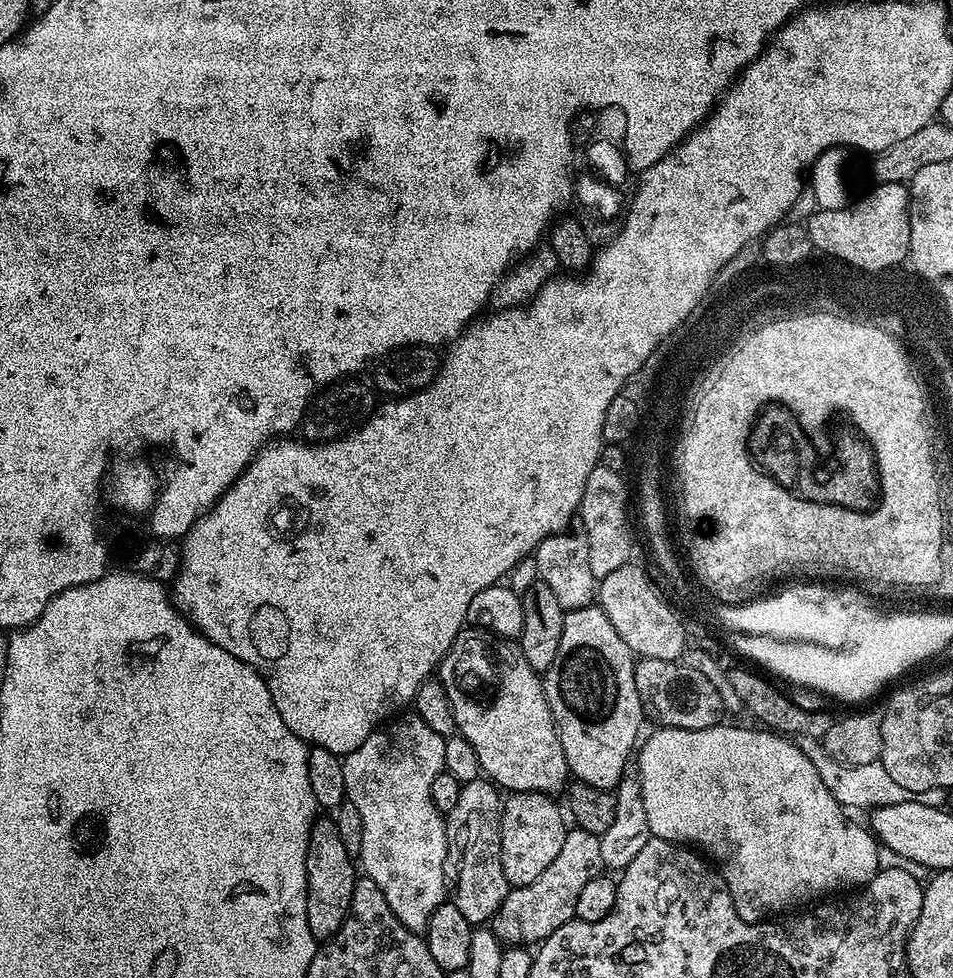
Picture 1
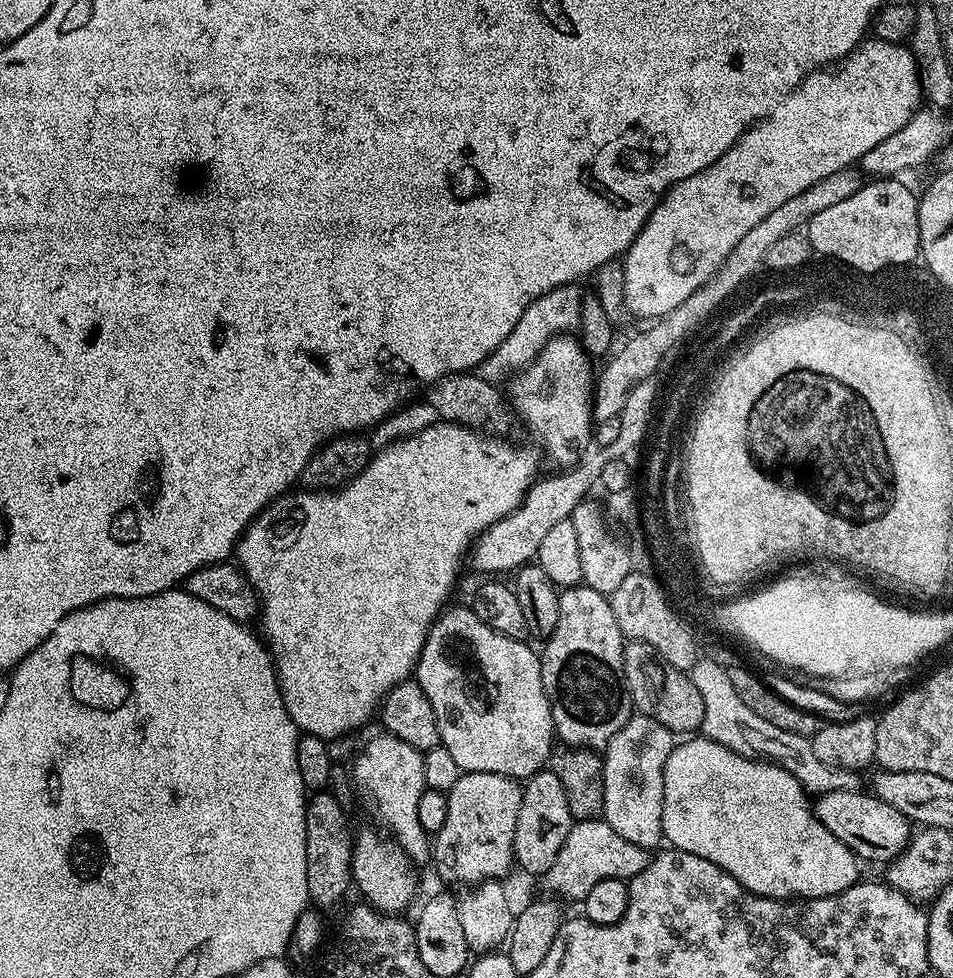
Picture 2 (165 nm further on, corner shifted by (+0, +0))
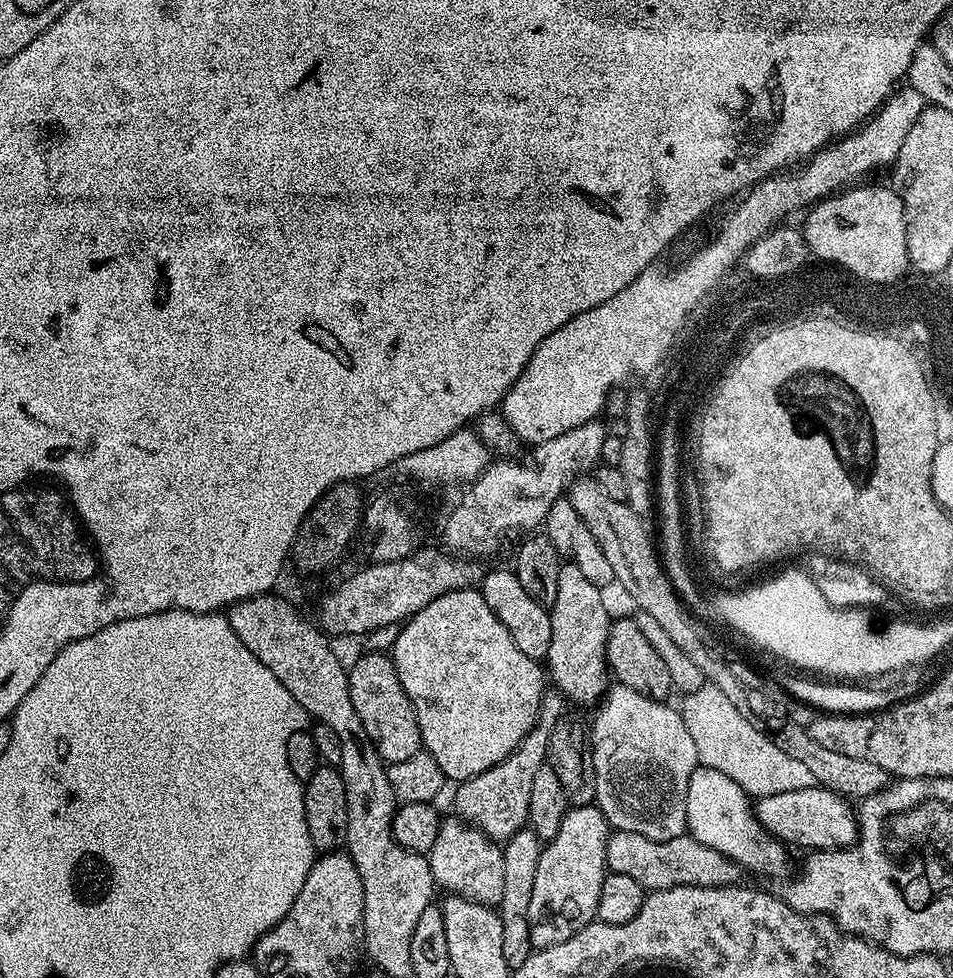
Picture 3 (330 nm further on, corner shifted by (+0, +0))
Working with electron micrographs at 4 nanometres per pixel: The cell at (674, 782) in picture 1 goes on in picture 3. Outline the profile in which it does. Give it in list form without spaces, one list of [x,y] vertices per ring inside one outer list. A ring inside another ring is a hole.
[[[696,767],[686,792],[686,822],[687,835],[702,842],[702,846],[710,846],[710,850],[718,850],[718,854],[730,858],[741,869],[748,871],[749,868],[764,876],[780,876],[788,868],[789,849],[784,841],[776,839],[760,825],[753,797],[744,792],[734,778],[726,778],[722,770]]]

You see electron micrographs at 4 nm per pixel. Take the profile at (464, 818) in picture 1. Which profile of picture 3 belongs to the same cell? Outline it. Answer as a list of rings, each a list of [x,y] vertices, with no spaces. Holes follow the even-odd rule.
[[[555,690],[545,691],[540,699],[540,713],[536,716],[536,724],[518,742],[518,746],[502,762],[490,766],[482,774],[469,780],[459,781],[456,788],[455,815],[470,824],[480,832],[485,832],[492,840],[503,842],[518,834],[520,828],[528,824],[528,811],[530,810],[530,789],[534,787],[534,778],[538,770],[548,759],[550,746],[550,730],[554,730],[554,722],[565,715],[566,697]]]

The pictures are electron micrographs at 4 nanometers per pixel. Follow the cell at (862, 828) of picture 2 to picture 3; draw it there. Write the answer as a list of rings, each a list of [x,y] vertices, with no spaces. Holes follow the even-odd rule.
[[[815,787],[786,790],[782,794],[759,797],[754,807],[760,825],[785,845],[797,844],[803,850],[846,848],[858,839],[858,812],[847,799],[830,789]]]

